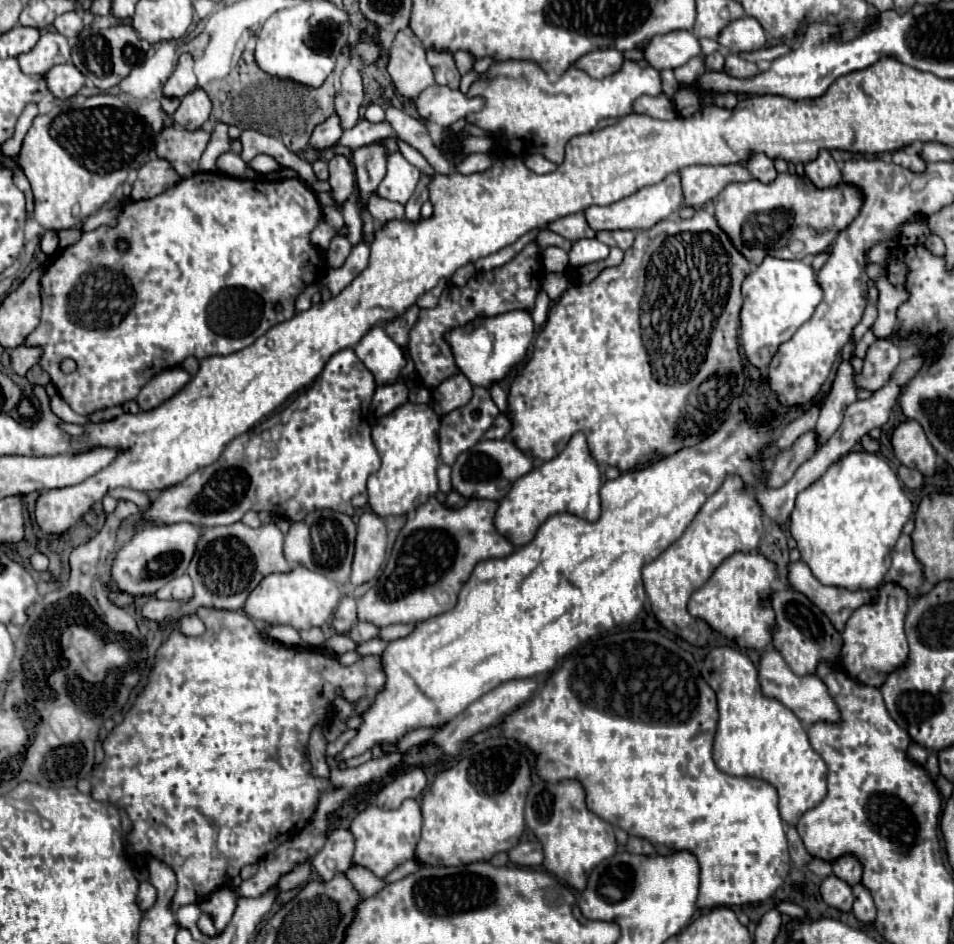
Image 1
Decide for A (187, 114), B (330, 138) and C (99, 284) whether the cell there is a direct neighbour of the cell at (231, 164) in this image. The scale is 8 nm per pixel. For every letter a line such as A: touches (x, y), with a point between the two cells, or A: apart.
A: apart
B: apart
C: touches (235, 177)

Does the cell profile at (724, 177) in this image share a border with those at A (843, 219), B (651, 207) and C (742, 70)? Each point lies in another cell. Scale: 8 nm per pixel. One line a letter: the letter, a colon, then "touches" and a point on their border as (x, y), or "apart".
A: touches (729, 184)
B: touches (681, 188)
C: apart

